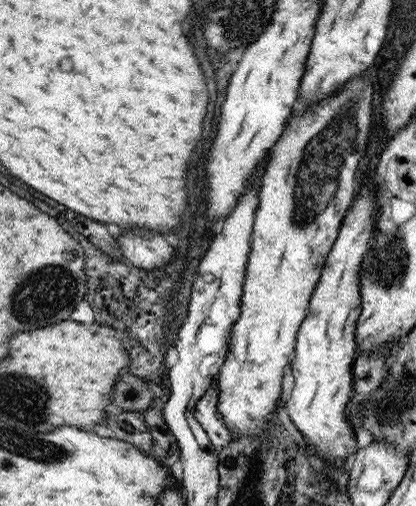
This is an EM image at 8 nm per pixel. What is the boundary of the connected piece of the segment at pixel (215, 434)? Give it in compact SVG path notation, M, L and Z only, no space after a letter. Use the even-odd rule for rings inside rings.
M213 386L202 399L194 406L194 417L202 424L207 431L208 437L216 447L226 447L233 440L233 433L217 412L218 389Z

